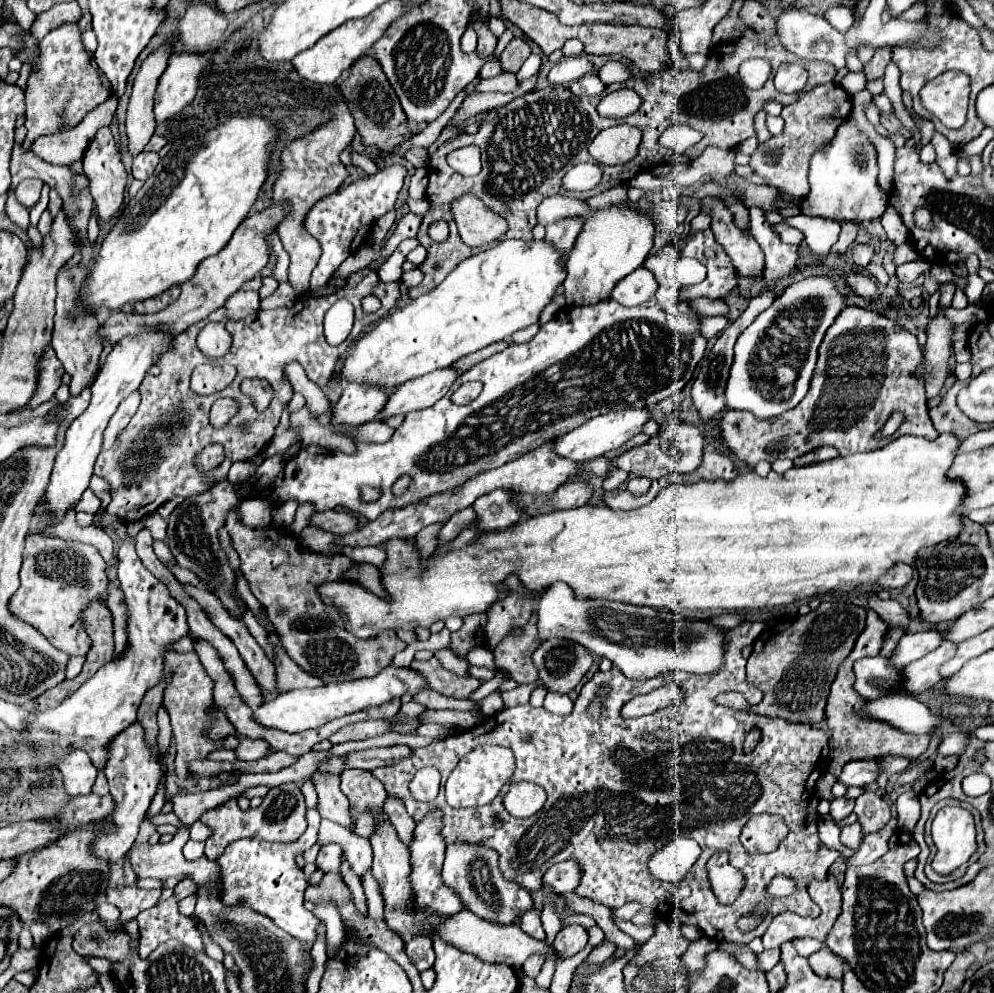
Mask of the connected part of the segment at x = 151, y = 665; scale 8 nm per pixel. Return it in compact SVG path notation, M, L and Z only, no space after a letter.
M142 520L127 523L129 539L118 550L118 580L126 602L126 650L106 662L90 680L86 680L74 694L70 694L60 706L46 712L38 712L34 722L28 722L28 742L36 742L42 748L42 758L36 768L56 766L56 758L64 754L62 748L82 748L90 754L92 764L102 770L106 762L106 744L136 722L138 706L144 694L154 688L164 676L164 658L182 636L190 632L186 620L186 608L170 596L164 582L140 562L134 552L132 538L144 528Z

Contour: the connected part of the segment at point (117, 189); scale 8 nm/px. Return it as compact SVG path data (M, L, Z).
M100 128L96 132L96 138L90 142L90 146L84 152L82 158L84 164L84 174L90 180L90 194L94 198L94 206L96 206L96 216L98 216L98 224L104 226L114 214L120 212L122 204L124 204L124 192L126 192L126 184L128 184L128 176L126 176L126 168L120 160L118 148L114 144L114 138L110 134L110 128Z

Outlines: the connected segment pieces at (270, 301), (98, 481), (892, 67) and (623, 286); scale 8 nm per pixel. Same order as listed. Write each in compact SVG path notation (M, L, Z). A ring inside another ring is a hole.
M280 282L280 286L276 288L276 292L260 301L260 310L293 306L296 296L298 296L298 294L294 292L294 288L292 288L288 282Z
M92 476L92 480L90 480L90 490L102 500L102 508L100 510L104 510L106 508L106 504L110 502L110 486L108 486L108 482L106 480L102 480L100 476Z
M892 61L887 65L885 74L883 77L884 81L884 94L893 102L895 107L895 115L900 119L902 123L905 123L906 128L913 133L914 132L914 121L906 108L904 107L902 100L902 89L900 87L900 71L896 64Z
M640 266L614 286L610 298L614 298L624 306L640 306L648 302L656 294L656 290L658 290L658 282L654 274Z

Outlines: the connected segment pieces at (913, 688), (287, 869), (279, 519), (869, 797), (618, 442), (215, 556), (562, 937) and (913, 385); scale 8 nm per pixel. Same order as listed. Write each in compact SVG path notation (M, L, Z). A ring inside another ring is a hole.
M944 640L934 652L908 664L904 668L904 690L910 694L918 694L922 690L934 688L942 680L940 666L956 654L956 648L958 644L954 644L952 640Z
M314 808L306 810L308 828L306 832L296 840L288 844L270 844L264 840L236 840L230 844L222 856L218 858L218 864L222 866L222 900L226 904L236 902L248 902L254 910L270 916L282 930L288 930L290 936L304 942L304 948L310 950L316 940L316 928L318 918L304 908L304 890L306 890L306 876L304 870L296 864L296 856L308 850L316 844L316 832L320 826L320 814Z
M288 500L282 504L282 508L274 508L272 510L272 520L276 526L290 526L294 520L294 512L296 512L299 504L296 500Z
M864 788L864 794L856 798L854 812L858 814L858 822L862 824L866 834L878 832L890 820L890 806L886 798L882 798L878 792L872 792L868 788Z
M650 406L626 408L626 410L616 410L616 412L596 416L594 420L588 420L586 424L574 428L574 432L560 436L556 440L556 452L570 458L570 460L590 460L590 458L596 458L596 456L604 456L608 450L620 448L624 442L628 442L630 438L640 434L648 420L652 420Z
M230 482L216 484L210 490L206 490L202 494L196 494L196 496L188 496L182 504L178 504L174 508L174 512L168 518L166 544L170 546L170 550L172 550L174 558L178 560L178 564L184 566L184 568L190 568L200 580L204 580L206 588L222 600L222 604L230 610L230 614L240 618L242 604L234 600L234 596L236 596L234 570L228 566L226 556L220 550L218 534L216 534L218 528L226 520L226 512L234 504L238 504L238 498L236 498Z
M568 924L556 934L556 940L552 946L556 948L558 956L568 958L580 952L586 944L588 944L588 930L580 924Z
M848 306L824 336L814 380L802 404L770 420L756 420L748 412L728 410L718 420L720 438L730 452L750 468L760 460L770 464L778 458L794 460L820 446L834 446L840 456L870 452L872 446L882 446L876 444L880 442L876 434L894 410L906 414L900 434L928 436L934 440L938 430L930 420L926 394L922 392L922 384L912 378L920 362L922 350L914 334L876 310Z

